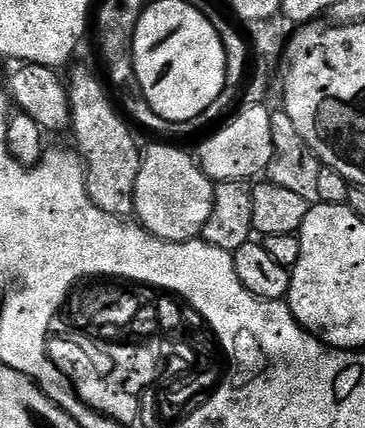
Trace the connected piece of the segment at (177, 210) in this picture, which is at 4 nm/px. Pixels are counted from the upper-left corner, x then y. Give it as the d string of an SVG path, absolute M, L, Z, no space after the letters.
M170 142L158 143L162 144L147 147L142 153L140 174L136 178L134 216L141 227L161 240L182 244L185 240L199 239L208 214L212 214L215 181L207 176L191 153L189 156L173 148Z

